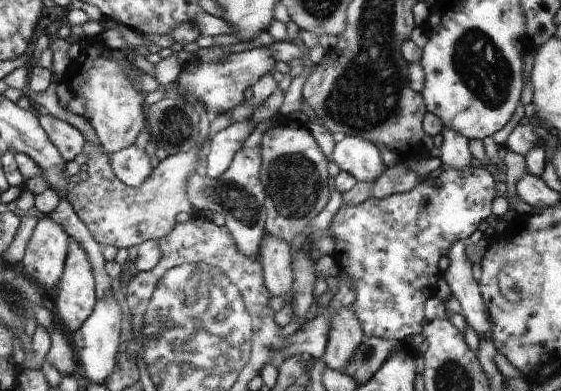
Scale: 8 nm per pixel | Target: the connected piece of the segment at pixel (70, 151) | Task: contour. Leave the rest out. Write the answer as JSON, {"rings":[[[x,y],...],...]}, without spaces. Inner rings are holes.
{"rings":[[[50,113],[41,116],[40,121],[48,131],[49,138],[52,138],[55,146],[59,147],[68,163],[75,161],[79,154],[85,151],[87,138],[73,124],[56,118]]]}

